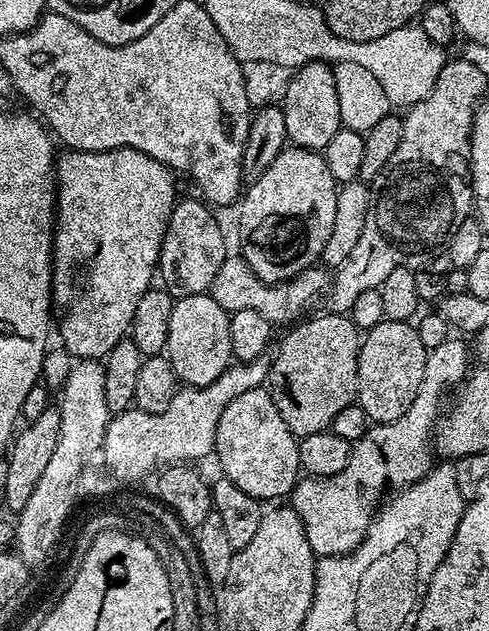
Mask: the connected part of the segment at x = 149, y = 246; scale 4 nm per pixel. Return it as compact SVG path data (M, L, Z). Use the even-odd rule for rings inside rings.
M69 150L65 155L58 157L55 162L57 176L57 208L53 224L53 310L55 322L61 325L61 342L74 355L74 359L92 358L104 359L105 355L119 344L121 338L130 333L135 308L139 308L139 300L143 300L143 292L147 292L155 282L158 273L157 261L163 244L163 236L167 232L167 224L171 220L174 202L178 201L179 193L173 187L174 171L159 160L147 156L138 150Z

